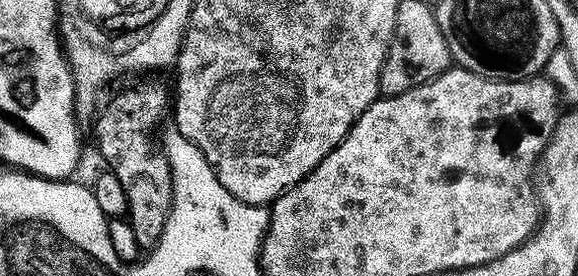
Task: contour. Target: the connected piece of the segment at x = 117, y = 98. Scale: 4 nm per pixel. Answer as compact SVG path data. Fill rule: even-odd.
M141 79L138 85L117 93L105 105L105 110L96 114L97 149L106 161L108 172L123 183L127 195L128 223L135 233L141 251L153 251L160 243L164 224L172 209L172 171L165 157L165 150L149 132L161 121L161 116L171 109L171 93L157 79Z

